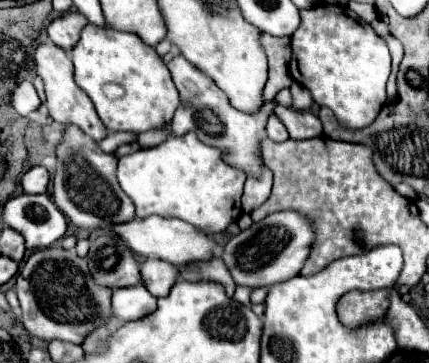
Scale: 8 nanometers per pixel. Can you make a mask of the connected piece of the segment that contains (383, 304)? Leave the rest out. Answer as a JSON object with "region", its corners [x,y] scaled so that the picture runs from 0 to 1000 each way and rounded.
{"region":[[[881,796],[881,802],[816,802],[783,840],[788,879],[811,906],[834,906],[844,895],[890,884],[900,851],[904,851],[900,796]]]}

